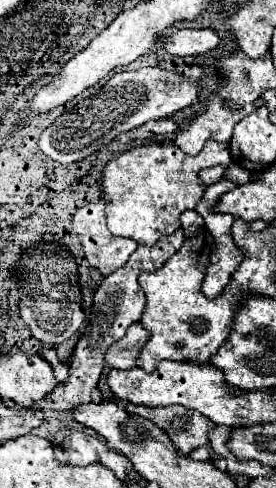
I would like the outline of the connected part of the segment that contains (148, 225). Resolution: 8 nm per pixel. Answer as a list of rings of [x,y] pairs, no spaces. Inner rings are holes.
[[[211,140],[203,146],[199,156],[189,156],[189,154],[181,152],[177,146],[159,146],[159,144],[141,146],[141,148],[133,148],[131,152],[123,152],[121,156],[113,158],[101,174],[103,196],[109,200],[109,204],[107,204],[107,226],[109,226],[109,230],[113,234],[133,238],[135,242],[147,244],[147,246],[155,244],[161,236],[173,234],[181,226],[179,224],[181,212],[195,208],[195,204],[203,196],[205,188],[199,184],[199,178],[197,178],[199,170],[207,168],[207,166],[215,166],[215,164],[227,166],[231,162],[233,162],[233,158],[229,154],[229,146],[219,144],[219,142],[211,142]]]

